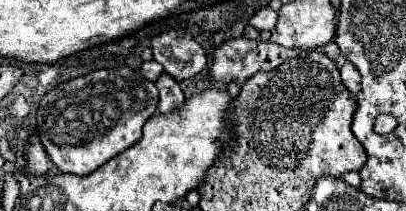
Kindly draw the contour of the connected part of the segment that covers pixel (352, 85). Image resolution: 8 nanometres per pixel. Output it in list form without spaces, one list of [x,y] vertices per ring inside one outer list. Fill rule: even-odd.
[[[345,63],[343,67],[341,67],[341,79],[343,79],[343,85],[347,85],[347,89],[353,93],[353,95],[357,95],[359,91],[361,91],[361,75],[359,75],[359,71],[357,71],[357,67],[353,65],[353,63]]]

